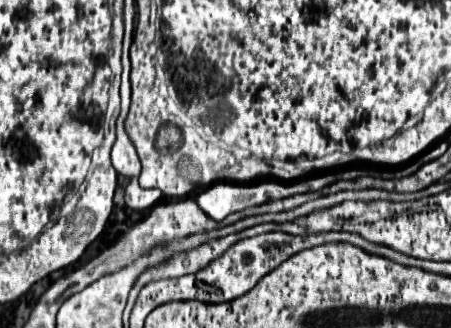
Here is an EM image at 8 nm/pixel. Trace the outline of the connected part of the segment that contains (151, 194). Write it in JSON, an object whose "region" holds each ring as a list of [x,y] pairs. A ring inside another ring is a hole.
{"region":[[[132,178],[130,184],[126,186],[126,206],[130,206],[132,210],[152,208],[154,204],[160,202],[160,198],[162,198],[160,190],[144,190],[140,188],[136,178]]]}

